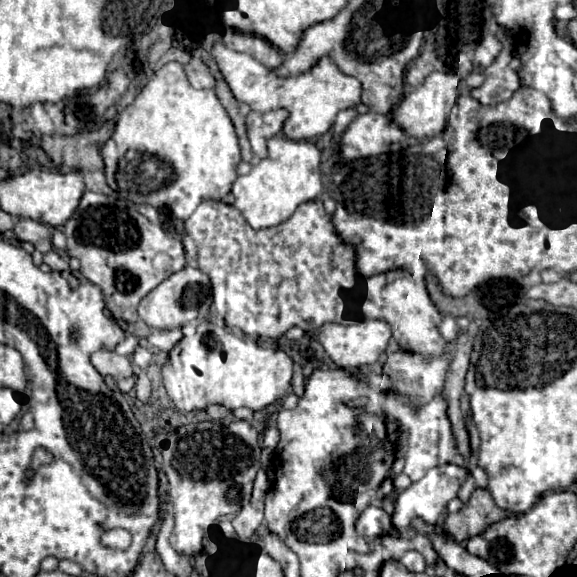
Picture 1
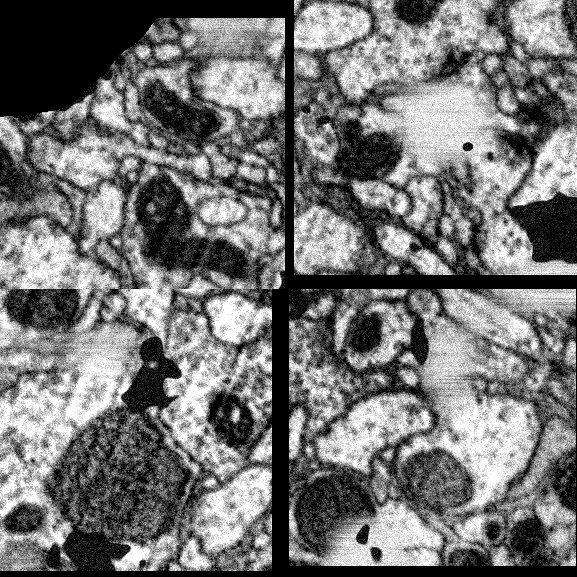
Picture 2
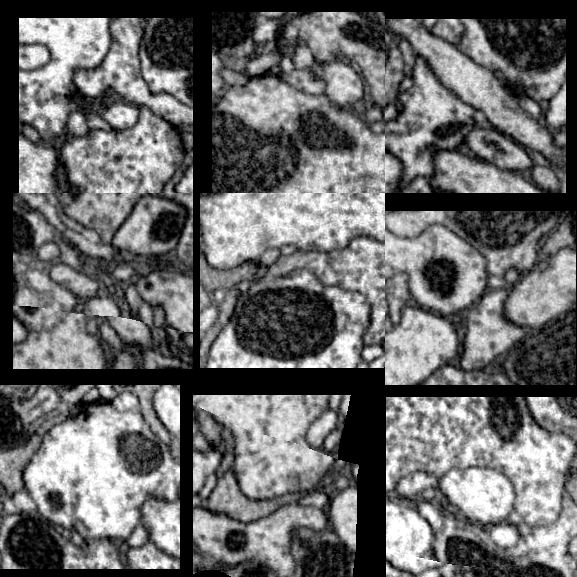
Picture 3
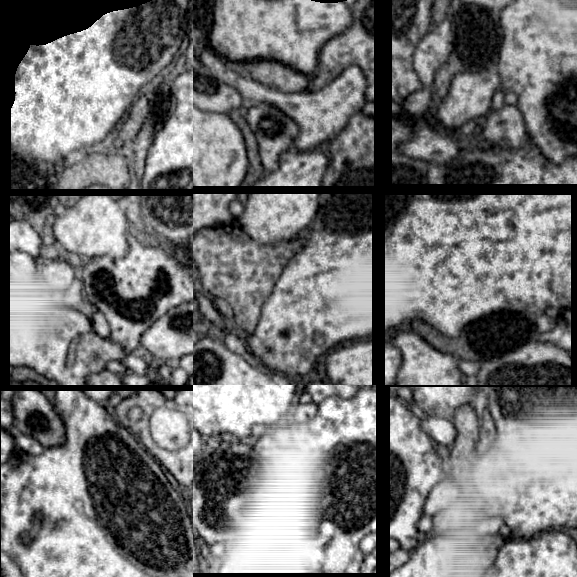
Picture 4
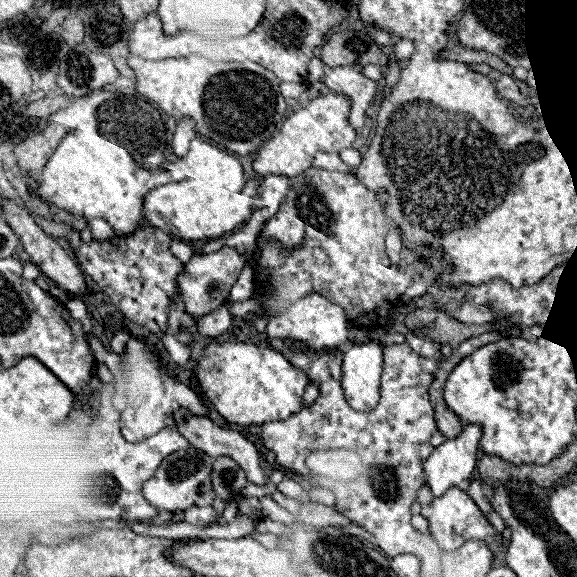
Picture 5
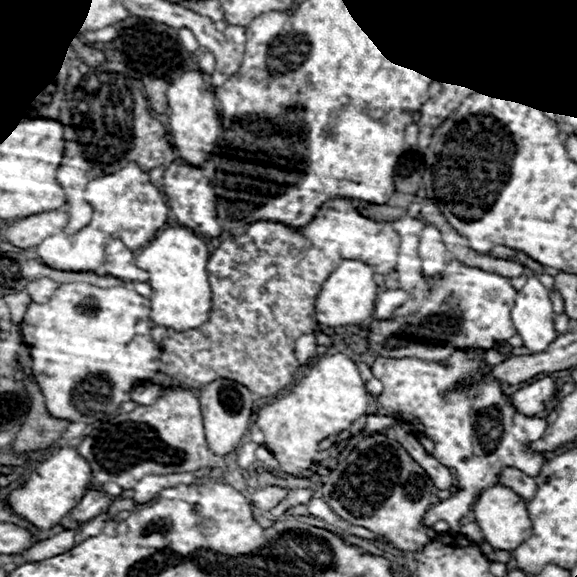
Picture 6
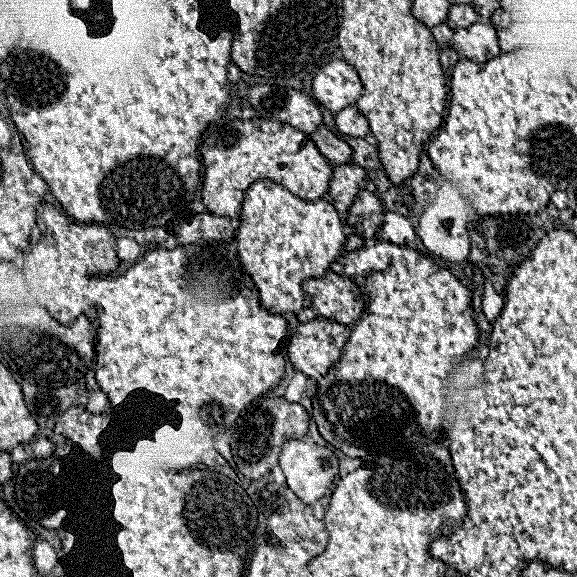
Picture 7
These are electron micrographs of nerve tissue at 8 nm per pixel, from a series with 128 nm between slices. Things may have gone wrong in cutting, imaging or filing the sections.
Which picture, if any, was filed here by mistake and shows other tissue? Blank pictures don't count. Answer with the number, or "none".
7

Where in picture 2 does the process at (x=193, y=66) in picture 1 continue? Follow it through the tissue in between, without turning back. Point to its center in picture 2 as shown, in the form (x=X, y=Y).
(x=488, y=527)

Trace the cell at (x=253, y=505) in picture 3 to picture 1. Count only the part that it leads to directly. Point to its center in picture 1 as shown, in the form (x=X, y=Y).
(x=481, y=512)

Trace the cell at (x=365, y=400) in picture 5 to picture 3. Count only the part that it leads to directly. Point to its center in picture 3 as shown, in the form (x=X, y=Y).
(x=506, y=535)

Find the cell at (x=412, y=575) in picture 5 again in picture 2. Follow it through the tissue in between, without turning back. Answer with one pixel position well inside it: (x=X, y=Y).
(x=133, y=110)

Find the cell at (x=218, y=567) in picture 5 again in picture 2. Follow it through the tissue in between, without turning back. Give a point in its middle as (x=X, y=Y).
(x=251, y=87)

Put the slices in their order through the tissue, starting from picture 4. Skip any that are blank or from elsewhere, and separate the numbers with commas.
4, 1, 6, 3, 2, 5

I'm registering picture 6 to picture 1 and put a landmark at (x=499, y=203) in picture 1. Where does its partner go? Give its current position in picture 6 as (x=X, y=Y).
(x=332, y=115)

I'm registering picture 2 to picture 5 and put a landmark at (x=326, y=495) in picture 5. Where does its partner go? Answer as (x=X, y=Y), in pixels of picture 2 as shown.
(x=220, y=177)

